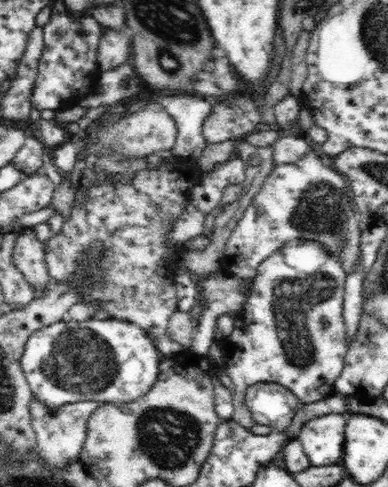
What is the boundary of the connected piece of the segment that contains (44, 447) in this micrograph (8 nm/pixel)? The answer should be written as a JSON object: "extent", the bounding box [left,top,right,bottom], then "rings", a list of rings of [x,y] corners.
{"extent":[29,401,100,469],"rings":[[[34,401],[29,404],[29,414],[32,417],[32,427],[36,434],[37,449],[44,463],[56,467],[56,469],[67,469],[72,462],[81,462],[79,454],[85,444],[88,434],[88,419],[100,404],[96,401],[84,401],[66,403],[58,410],[47,410],[43,402]]]}

